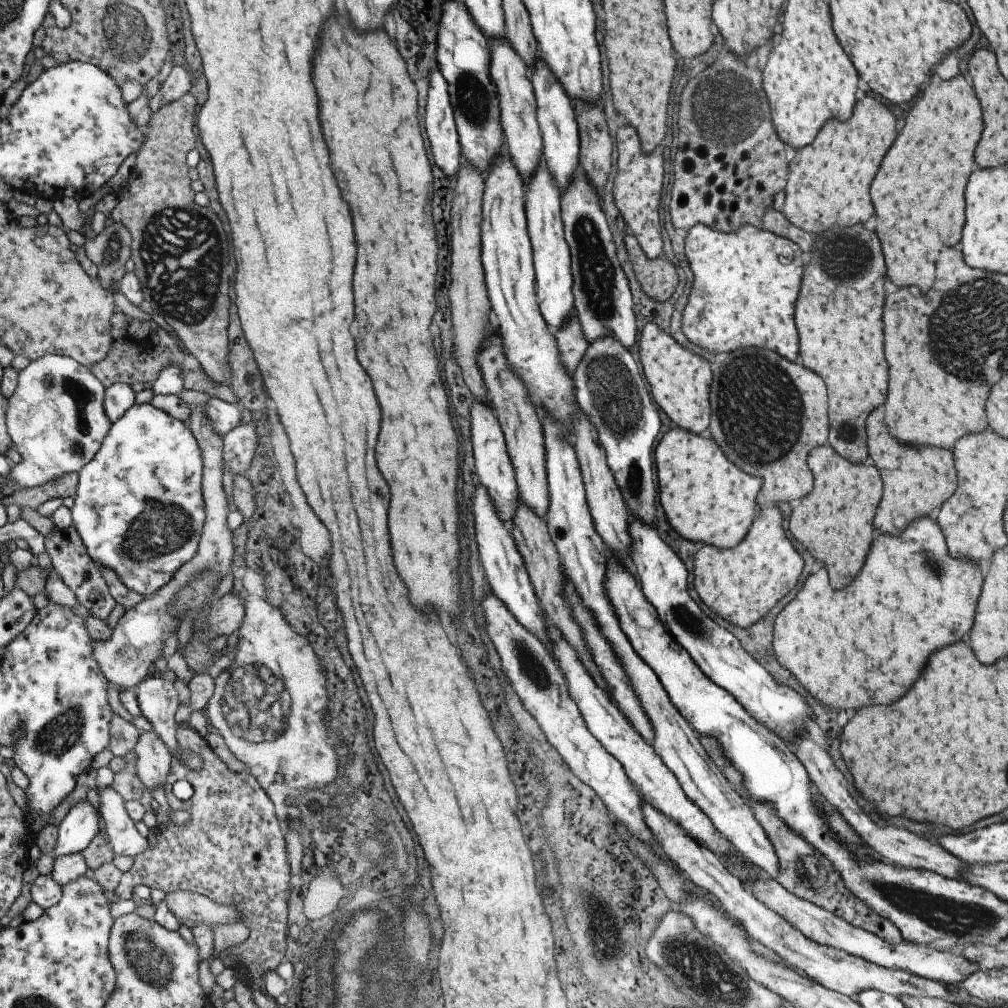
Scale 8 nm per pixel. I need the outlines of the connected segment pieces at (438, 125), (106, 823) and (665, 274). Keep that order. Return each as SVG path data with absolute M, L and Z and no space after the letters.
M438 69L429 73L428 80L423 128L425 128L435 164L453 182L459 168L461 150L451 103L448 99L447 83Z
M111 785L98 791L98 815L101 820L101 830L110 842L114 854L134 857L147 848L147 839L135 829L123 808L124 800L113 790Z
M625 235L623 237L623 242L625 250L628 254L629 262L632 264L634 275L636 276L642 292L645 293L649 298L657 300L657 302L667 300L667 298L673 294L675 286L679 284L679 282L677 282L677 272L675 272L675 268L673 268L673 266L671 266L667 260L663 260L663 258L653 260L647 257L646 254L641 250L639 243L637 240L635 240L633 235Z

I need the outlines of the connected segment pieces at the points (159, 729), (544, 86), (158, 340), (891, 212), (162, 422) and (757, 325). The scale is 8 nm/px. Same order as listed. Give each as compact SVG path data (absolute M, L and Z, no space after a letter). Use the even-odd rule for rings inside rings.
M145 677L135 686L135 698L140 715L149 722L170 755L177 759L180 748L176 743L176 722L173 715L179 701L173 683L161 677Z
M537 58L530 66L528 79L536 100L536 121L542 138L542 159L563 192L574 174L581 173L578 166L579 135L574 108L553 71L541 59Z
M113 311L110 316L110 335L112 338L109 350L103 360L92 364L89 372L101 382L106 389L115 383L131 385L153 382L157 375L169 365L178 367L182 374L182 385L187 390L199 390L210 397L218 398L229 404L236 404L236 396L226 383L213 382L200 367L197 359L190 354L185 354L179 348L180 339L159 327L152 319L139 320L125 316L121 311Z
M931 76L929 84L909 110L903 130L885 154L869 188L875 210L873 230L881 242L887 278L895 286L917 286L921 292L927 292L935 280L933 268L939 250L959 242L965 222L963 188L975 168L973 150L983 128L979 102L961 76L949 82Z
M147 403L142 405L131 405L115 422L109 425L107 434L103 437L99 450L86 462L77 472L77 484L73 496L73 506L70 508L72 527L77 531L89 558L101 569L112 570L129 590L142 595L144 598L154 594L171 577L176 570L184 565L196 553L202 524L204 523L204 502L201 494L202 481L202 458L196 440L193 438L187 424L179 422L165 411L157 410L153 405Z
M693 225L684 236L684 255L692 272L692 283L681 317L681 328L693 349L731 352L735 348L755 347L775 350L793 362L797 358L797 334L793 328L793 310L800 293L805 258L802 250L789 239L751 225L740 226L732 233Z

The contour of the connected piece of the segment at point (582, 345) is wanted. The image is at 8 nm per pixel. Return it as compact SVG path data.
M573 312L573 315L567 317L560 327L553 330L553 336L556 342L559 364L562 364L572 380L572 374L588 347L577 315Z

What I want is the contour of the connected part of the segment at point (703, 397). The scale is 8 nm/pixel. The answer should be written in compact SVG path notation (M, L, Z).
M644 324L639 334L637 352L645 382L659 412L665 413L677 428L701 436L710 421L707 394L711 384L711 370L707 362L699 358L699 354L693 353L693 350L685 350L671 335L655 324Z

